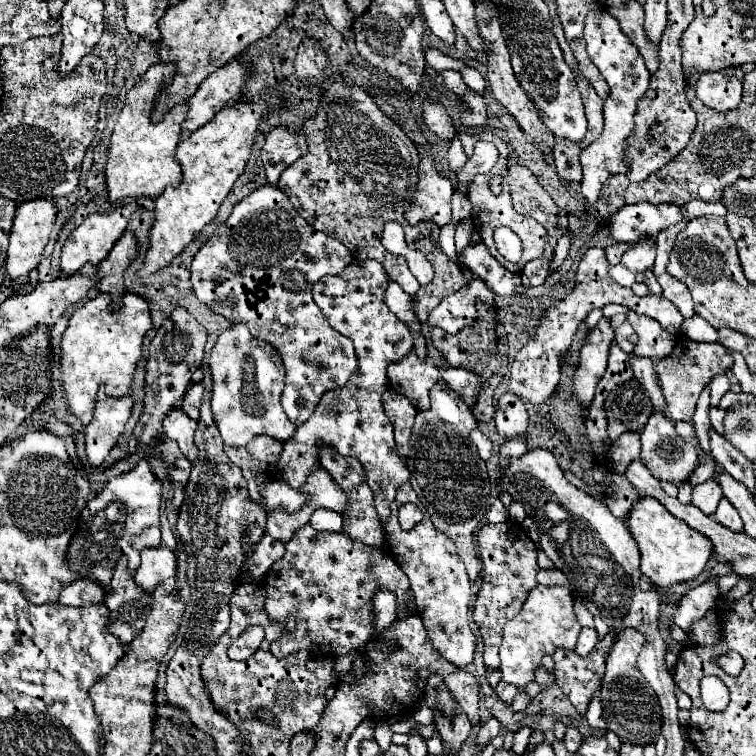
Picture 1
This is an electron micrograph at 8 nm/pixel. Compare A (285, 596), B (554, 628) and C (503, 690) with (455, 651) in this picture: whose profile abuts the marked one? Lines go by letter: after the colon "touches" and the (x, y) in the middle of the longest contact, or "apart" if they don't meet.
A: touches (400, 568)
B: apart
C: apart

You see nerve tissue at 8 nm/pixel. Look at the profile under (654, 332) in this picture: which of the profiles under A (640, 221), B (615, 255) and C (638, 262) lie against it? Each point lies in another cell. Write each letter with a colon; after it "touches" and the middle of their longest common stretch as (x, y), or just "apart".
A: apart
B: apart
C: apart

